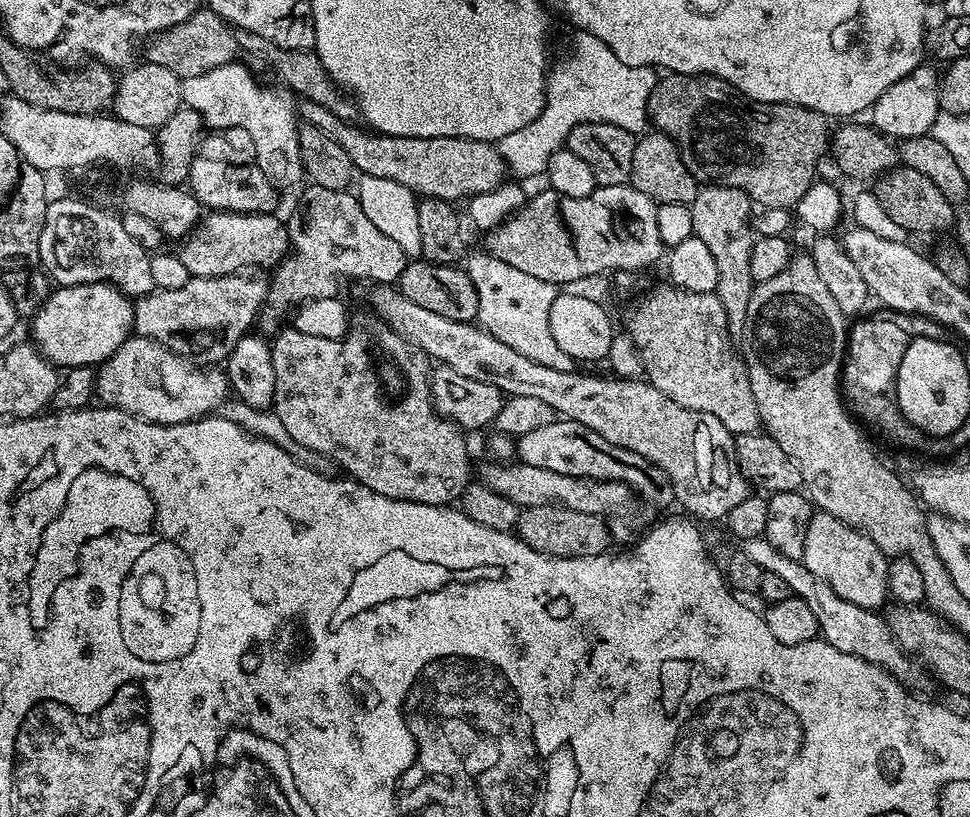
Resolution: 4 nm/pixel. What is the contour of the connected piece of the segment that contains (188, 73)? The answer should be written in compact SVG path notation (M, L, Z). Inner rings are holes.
M208 6L201 7L188 20L155 33L147 44L147 63L166 66L166 70L174 70L174 74L180 77L181 81L194 78L197 74L206 74L206 70L218 70L233 63L237 59L236 52L238 53L235 31Z

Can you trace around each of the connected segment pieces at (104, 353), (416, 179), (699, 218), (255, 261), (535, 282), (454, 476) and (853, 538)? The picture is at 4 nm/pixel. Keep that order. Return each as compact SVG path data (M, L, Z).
M66 284L57 287L31 317L31 339L57 366L65 364L68 370L99 366L133 335L133 305L133 301L112 284Z
M305 98L299 101L298 116L303 123L318 126L322 134L334 138L334 142L338 142L338 146L348 152L352 167L357 173L393 179L394 182L409 187L420 198L463 201L480 192L495 192L506 180L504 156L495 143L487 140L467 140L461 136L386 136L367 127L359 128L359 123L344 120L334 114L334 110L328 110L326 106Z
M704 184L697 191L690 207L693 216L692 235L702 238L702 242L710 246L710 254L714 254L714 263L718 265L715 293L722 302L722 310L726 310L728 332L733 338L743 337L746 310L750 310L750 294L754 287L750 274L750 250L754 239L753 201L734 186Z
M209 211L200 223L179 241L178 255L191 277L230 275L241 270L271 269L290 252L285 221L283 219L280 221L278 217L276 214L262 212L242 214Z
M487 251L469 255L466 260L468 277L474 282L474 290L478 290L478 306L476 320L479 327L484 328L498 342L506 342L510 350L518 350L518 354L526 354L534 362L542 366L554 366L554 370L571 372L574 361L558 342L554 342L554 334L550 334L550 306L555 302L558 288L547 284L547 279L530 274L522 274L504 260L488 255Z
M367 314L341 340L302 334L294 326L271 337L276 399L274 411L300 446L325 455L370 490L395 500L452 506L473 479L465 433L432 405L430 358L379 316Z
M817 511L810 522L810 530L806 530L803 561L810 574L822 578L822 582L829 584L838 595L854 606L876 610L881 607L879 604L883 602L884 595L889 595L889 561L879 546L869 536L863 536L856 528L843 524L825 512Z

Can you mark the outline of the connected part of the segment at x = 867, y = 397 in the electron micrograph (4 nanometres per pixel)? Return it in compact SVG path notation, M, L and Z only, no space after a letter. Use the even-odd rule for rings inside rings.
M889 318L882 320L857 319L846 336L846 355L840 374L843 399L857 421L869 424L878 435L892 444L905 444L912 454L920 454L929 437L915 428L902 414L896 397L896 371L902 354L908 349L909 336L894 326ZM865 420L865 421L864 421Z

